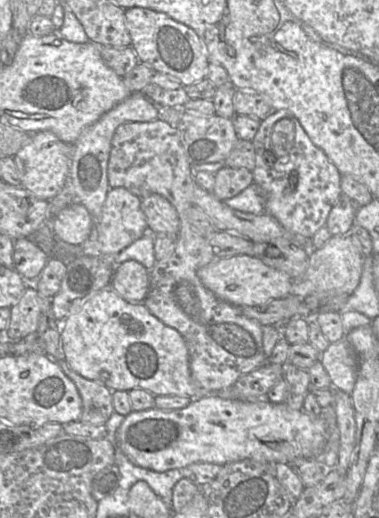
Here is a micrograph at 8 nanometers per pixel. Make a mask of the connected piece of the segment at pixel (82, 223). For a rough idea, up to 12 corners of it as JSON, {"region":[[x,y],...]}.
{"region":[[79,202],[51,220],[56,238],[73,245],[88,240],[90,213]]}

